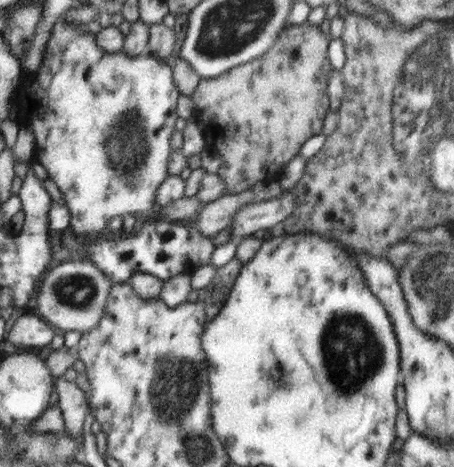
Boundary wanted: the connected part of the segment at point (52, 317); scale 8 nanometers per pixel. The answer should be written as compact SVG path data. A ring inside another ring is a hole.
M65 260L48 273L37 289L35 302L37 303L38 316L59 330L77 330L87 332L95 328L97 320L101 320L105 312L105 300L111 290L112 282L105 273L101 273L91 262L82 260Z

